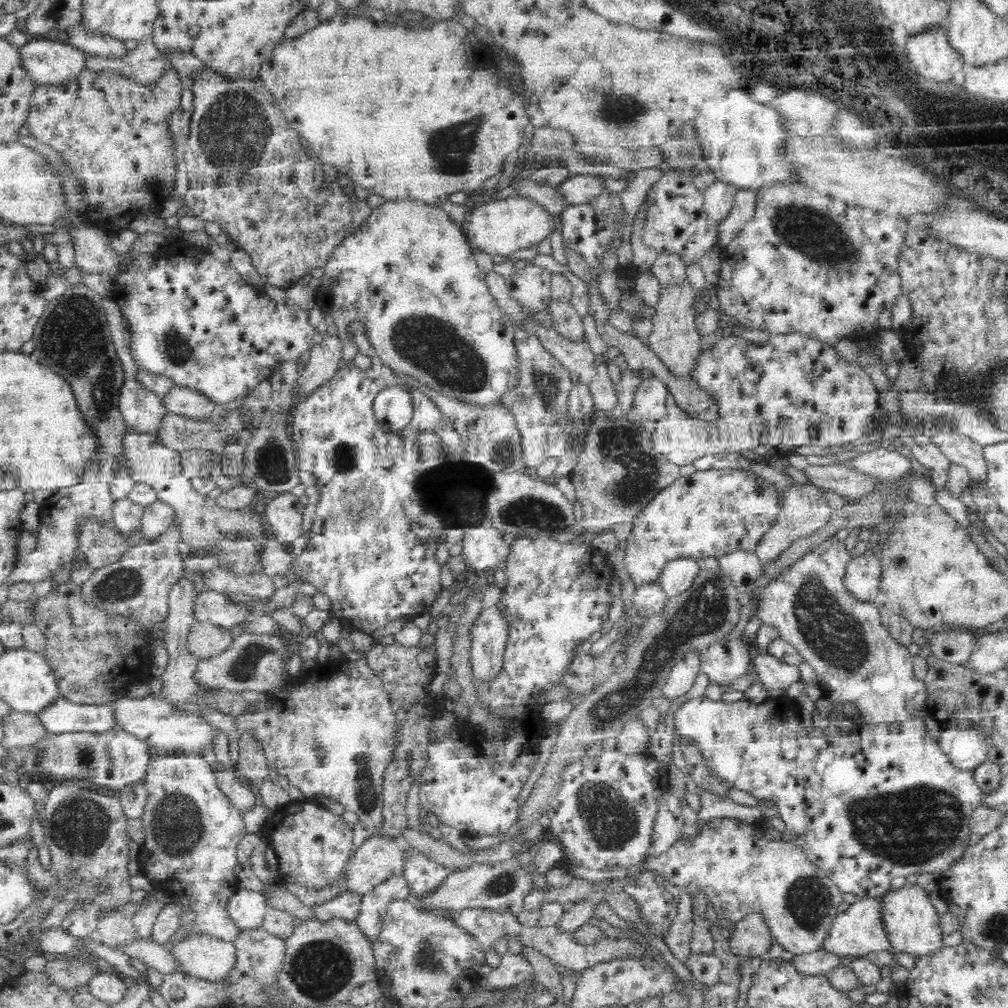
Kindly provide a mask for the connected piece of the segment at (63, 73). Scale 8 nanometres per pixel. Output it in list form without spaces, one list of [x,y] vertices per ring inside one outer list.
[[[29,40],[20,48],[23,65],[36,84],[62,84],[88,69],[88,56],[79,48],[59,41]]]

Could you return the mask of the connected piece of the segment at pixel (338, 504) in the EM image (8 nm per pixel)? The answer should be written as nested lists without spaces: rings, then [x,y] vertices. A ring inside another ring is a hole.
[[[353,323],[348,332],[357,344],[357,352],[371,358],[371,366],[361,370],[353,360],[346,362],[327,383],[301,397],[292,407],[290,423],[292,439],[296,441],[297,467],[312,472],[316,478],[315,487],[320,490],[309,541],[303,552],[294,558],[293,568],[295,578],[310,582],[317,591],[330,598],[329,610],[341,621],[342,626],[351,626],[371,634],[397,618],[409,619],[429,610],[442,589],[443,567],[435,554],[442,544],[442,530],[448,528],[448,524],[440,518],[436,506],[452,504],[456,490],[452,482],[424,482],[424,478],[428,480],[436,468],[426,468],[420,459],[416,438],[424,430],[434,430],[442,437],[447,452],[452,456],[460,456],[462,435],[429,396],[412,387],[409,390],[414,405],[412,422],[402,434],[384,432],[373,409],[374,400],[379,392],[396,384],[398,377],[375,353],[364,325]],[[412,525],[430,528],[430,542],[420,542],[412,531]]]

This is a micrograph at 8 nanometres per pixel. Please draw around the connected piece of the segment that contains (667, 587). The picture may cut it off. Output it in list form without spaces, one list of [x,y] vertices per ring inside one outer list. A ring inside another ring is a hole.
[[[682,555],[669,560],[662,567],[657,581],[670,598],[688,590],[694,584],[700,569],[698,559]]]

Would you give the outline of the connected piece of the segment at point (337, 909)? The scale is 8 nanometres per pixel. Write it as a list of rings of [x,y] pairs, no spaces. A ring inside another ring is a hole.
[[[346,891],[337,896],[323,897],[318,904],[314,905],[316,920],[325,921],[332,919],[355,922],[362,910],[363,894],[354,891]]]

